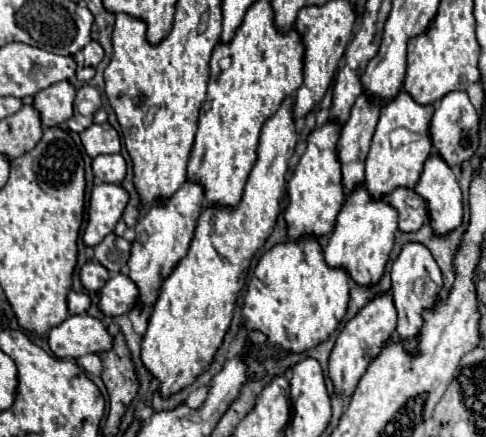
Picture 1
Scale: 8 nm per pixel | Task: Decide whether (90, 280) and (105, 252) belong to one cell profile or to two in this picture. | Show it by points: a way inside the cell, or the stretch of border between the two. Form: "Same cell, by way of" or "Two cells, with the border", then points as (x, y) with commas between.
Two cells, with the border (93, 259), (102, 264), (104, 268), (107, 268), (112, 273), (112, 275)

